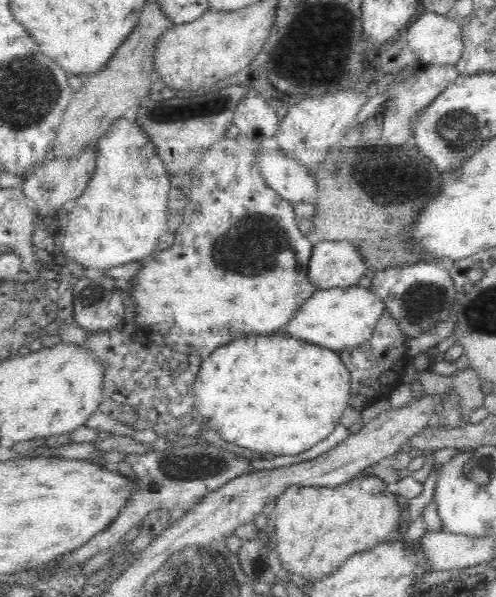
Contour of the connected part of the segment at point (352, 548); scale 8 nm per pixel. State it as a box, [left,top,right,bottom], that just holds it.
[270,474,403,581]

